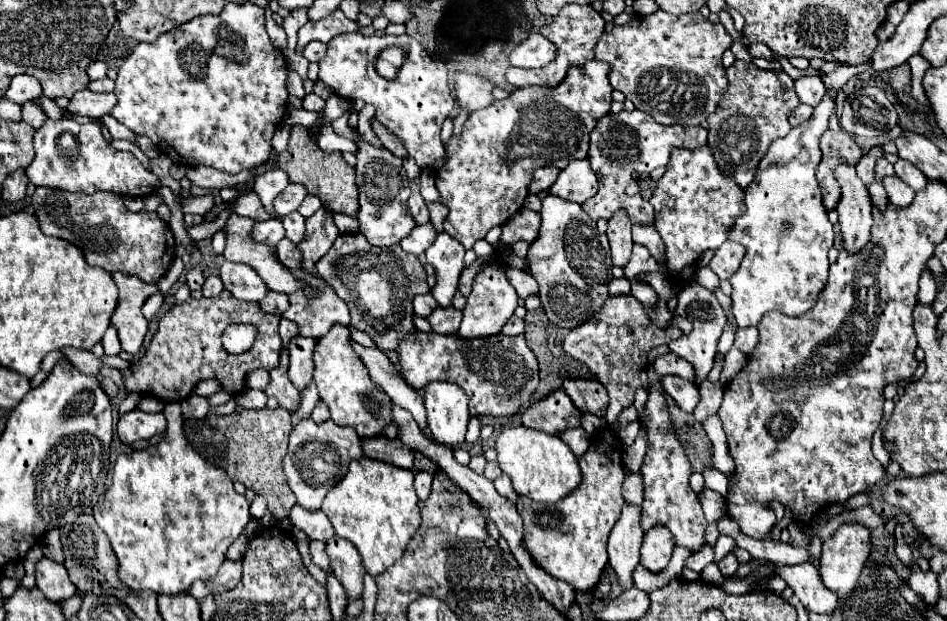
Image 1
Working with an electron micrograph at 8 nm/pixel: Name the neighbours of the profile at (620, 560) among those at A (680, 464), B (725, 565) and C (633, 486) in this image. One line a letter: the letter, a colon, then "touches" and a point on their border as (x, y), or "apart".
A: touches (640, 519)
B: apart
C: touches (633, 503)

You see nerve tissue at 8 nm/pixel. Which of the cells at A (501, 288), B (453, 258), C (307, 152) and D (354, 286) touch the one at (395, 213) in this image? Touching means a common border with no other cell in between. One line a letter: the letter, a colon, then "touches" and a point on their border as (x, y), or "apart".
A: apart
B: apart
C: touches (358, 191)
D: touches (374, 245)

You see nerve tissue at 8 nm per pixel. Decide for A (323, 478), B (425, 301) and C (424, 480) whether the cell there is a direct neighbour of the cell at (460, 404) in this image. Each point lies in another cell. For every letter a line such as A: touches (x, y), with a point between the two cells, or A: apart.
A: apart
B: apart
C: apart

